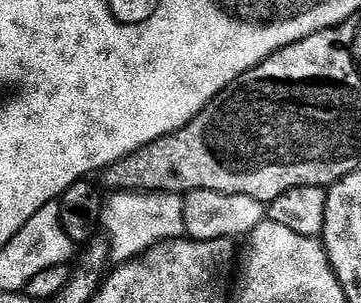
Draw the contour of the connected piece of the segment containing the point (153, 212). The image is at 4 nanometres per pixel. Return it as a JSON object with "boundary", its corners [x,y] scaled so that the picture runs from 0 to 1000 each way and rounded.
{"boundary":[[[341,627],[305,644],[291,653],[291,696],[280,703],[280,739],[316,868],[363,865],[404,838],[424,812],[512,772],[507,726],[512,670],[504,644],[374,627]]]}

